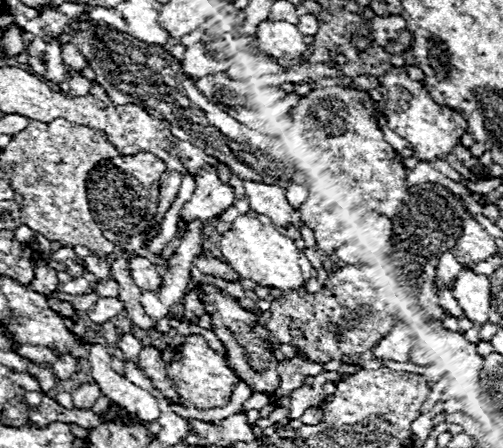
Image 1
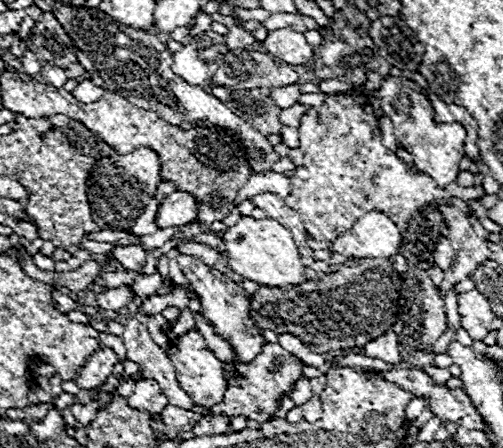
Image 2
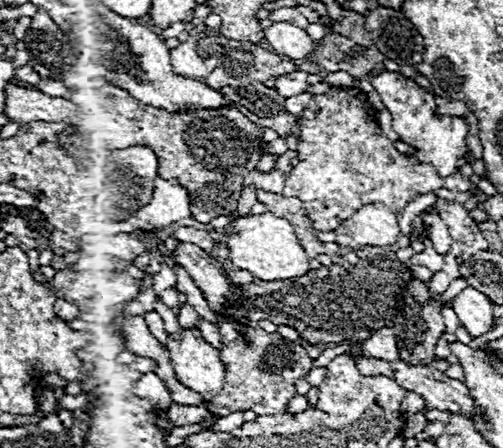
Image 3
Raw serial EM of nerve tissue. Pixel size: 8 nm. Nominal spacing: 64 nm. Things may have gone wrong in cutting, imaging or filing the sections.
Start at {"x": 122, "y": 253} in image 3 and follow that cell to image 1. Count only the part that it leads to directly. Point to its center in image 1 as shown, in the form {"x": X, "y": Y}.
{"x": 145, "y": 274}

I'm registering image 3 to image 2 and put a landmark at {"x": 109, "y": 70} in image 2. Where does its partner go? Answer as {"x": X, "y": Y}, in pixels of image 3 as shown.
{"x": 106, "y": 63}

